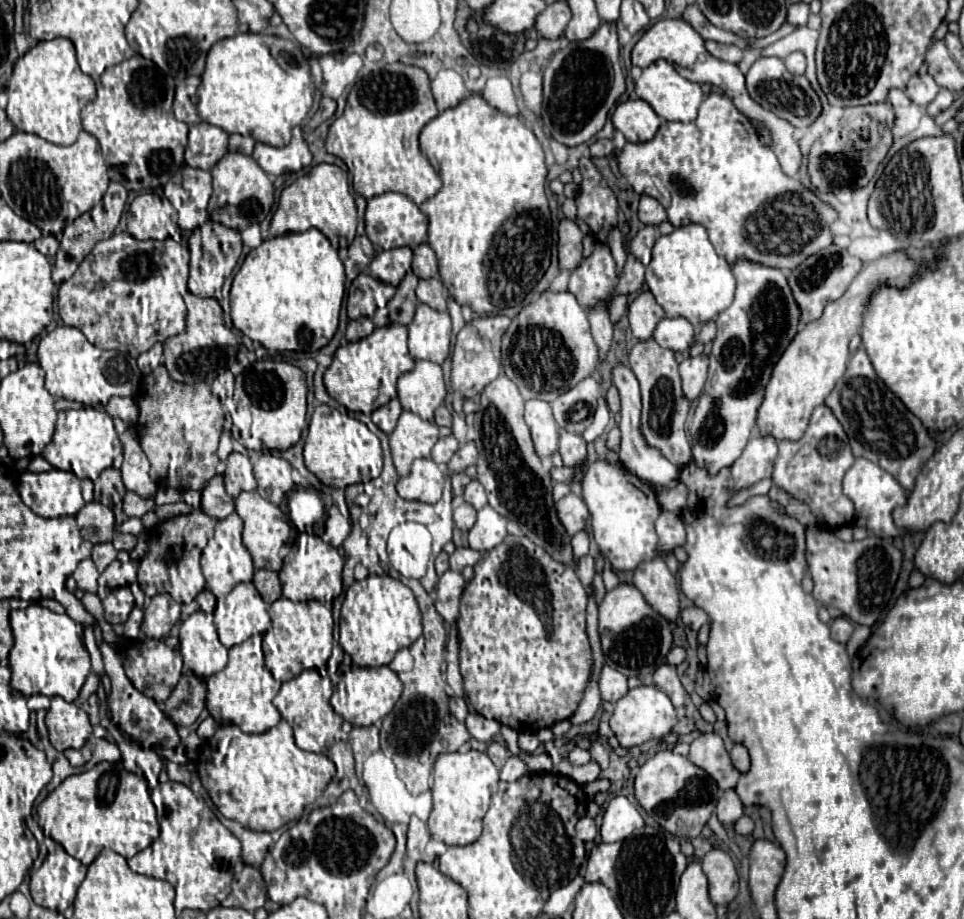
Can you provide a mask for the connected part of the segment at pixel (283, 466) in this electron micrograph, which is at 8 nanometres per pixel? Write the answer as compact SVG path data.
M259 456L259 460L253 466L253 474L255 478L259 478L259 494L269 502L279 504L285 498L285 494L293 490L291 470L291 464L279 456Z

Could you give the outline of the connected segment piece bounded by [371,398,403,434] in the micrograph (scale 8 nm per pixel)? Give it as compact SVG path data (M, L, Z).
M393 398L389 404L377 408L373 414L371 414L371 420L375 426L379 426L385 434L391 434L393 428L397 426L397 420L399 420L399 414L401 414L401 404L397 398Z

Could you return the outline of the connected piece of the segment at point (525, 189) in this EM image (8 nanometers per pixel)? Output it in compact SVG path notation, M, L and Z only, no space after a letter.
M473 94L473 98L465 98L461 106L445 110L433 118L421 130L419 142L421 152L443 182L441 190L419 206L419 210L429 218L429 246L437 254L443 286L457 304L467 304L477 314L497 314L509 306L521 306L523 298L549 268L553 246L549 204L545 196L547 166L539 140L519 122L519 118L501 114L491 108L483 96Z

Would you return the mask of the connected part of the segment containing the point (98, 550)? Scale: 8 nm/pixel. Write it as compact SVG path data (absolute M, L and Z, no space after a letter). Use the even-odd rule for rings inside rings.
M105 542L105 544L95 544L93 546L93 562L97 566L99 572L103 572L117 556L117 550L113 548L111 542Z

